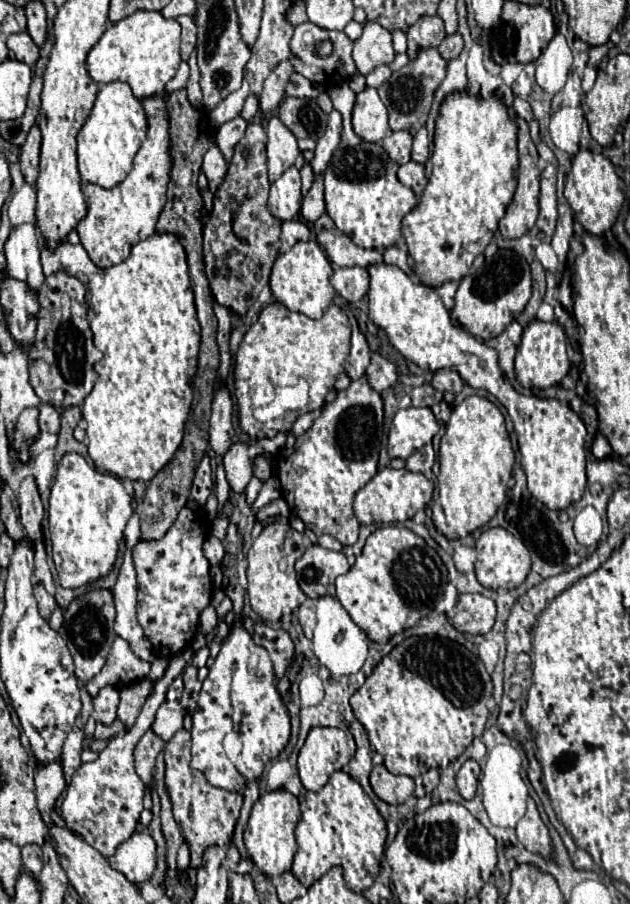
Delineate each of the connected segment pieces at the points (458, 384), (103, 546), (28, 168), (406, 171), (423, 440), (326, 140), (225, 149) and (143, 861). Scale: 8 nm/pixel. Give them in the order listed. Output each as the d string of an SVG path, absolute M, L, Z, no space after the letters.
M439 370L433 376L433 388L439 392L453 392L459 394L463 390L463 380L455 370Z
M75 452L61 458L49 498L49 532L52 559L63 588L87 586L113 570L119 542L123 540L123 530L131 514L131 496L119 478L99 472Z
M33 126L25 144L21 146L21 156L19 156L19 164L25 176L25 182L31 184L33 188L39 176L39 148L41 148L41 134L39 134L39 128Z
M413 160L407 162L407 164L403 164L403 166L399 166L397 178L399 178L405 186L409 186L409 188L415 192L415 196L421 196L425 184L427 184L423 164L417 164L417 162L413 162Z
M405 408L399 410L393 418L393 424L389 428L389 456L391 458L403 458L407 460L415 450L431 444L431 438L439 432L439 424L431 412L431 408Z
M333 110L329 114L329 122L327 122L327 132L317 140L317 148L315 148L315 158L309 162L313 168L313 174L321 174L327 168L327 162L333 156L333 150L339 146L339 138L341 138L341 114L337 110Z
M237 116L237 118L225 122L223 126L219 126L219 130L217 130L217 134L215 134L215 142L217 142L217 146L221 148L221 152L223 152L223 156L225 156L227 162L229 162L231 156L233 156L235 144L243 138L245 128L247 128L247 120L241 118L241 116Z
M135 832L131 840L123 842L115 856L109 858L111 868L119 870L127 880L133 884L141 884L149 880L157 866L157 852L155 852L155 840L149 832Z

